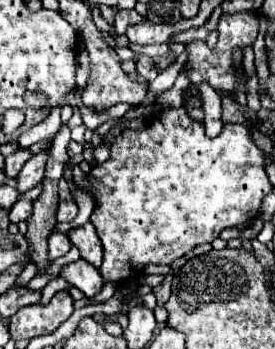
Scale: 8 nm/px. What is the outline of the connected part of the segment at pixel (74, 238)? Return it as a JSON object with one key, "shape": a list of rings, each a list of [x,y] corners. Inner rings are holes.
{"shape":[[[86,222],[84,226],[78,226],[78,228],[72,228],[66,232],[66,236],[70,238],[70,242],[80,250],[80,256],[90,262],[92,266],[100,268],[102,266],[102,244],[98,240],[98,234],[96,234],[96,228]]]}

